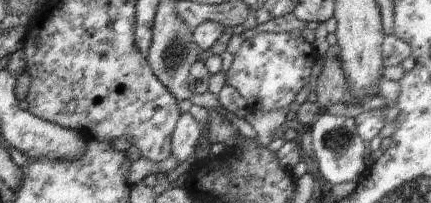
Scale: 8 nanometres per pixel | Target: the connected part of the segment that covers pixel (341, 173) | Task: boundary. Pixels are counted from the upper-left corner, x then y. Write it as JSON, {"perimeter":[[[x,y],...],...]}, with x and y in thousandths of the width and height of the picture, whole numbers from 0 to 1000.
{"perimeter":[[[749,552],[740,591],[731,591],[731,611],[722,611],[722,631],[712,640],[722,660],[722,729],[735,788],[735,837],[745,877],[754,877],[759,916],[777,916],[810,887],[838,897],[838,857],[852,847],[852,828],[842,828],[842,788],[856,749],[852,749],[852,700],[842,700],[824,640],[819,581],[763,571]]]}

